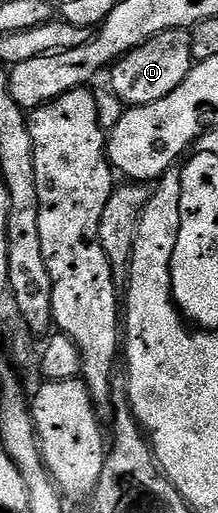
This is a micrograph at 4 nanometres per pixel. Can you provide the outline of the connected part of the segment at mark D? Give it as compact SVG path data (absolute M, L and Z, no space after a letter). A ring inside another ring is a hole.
M182 28L150 38L150 42L138 46L111 65L110 91L123 105L134 108L158 102L158 98L166 98L166 94L178 90L178 86L182 86L182 82L190 74L194 63L190 50L191 41L191 31Z

